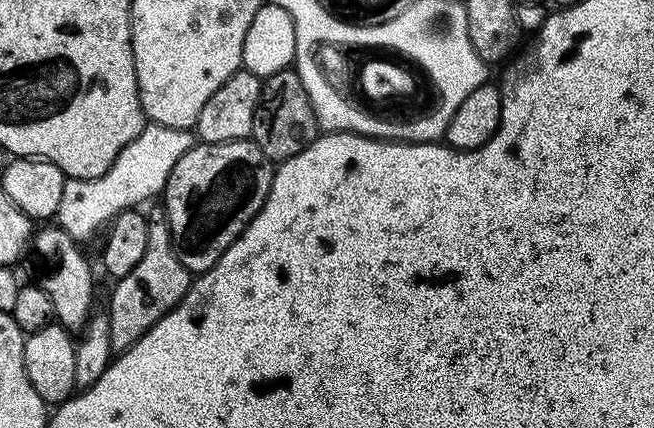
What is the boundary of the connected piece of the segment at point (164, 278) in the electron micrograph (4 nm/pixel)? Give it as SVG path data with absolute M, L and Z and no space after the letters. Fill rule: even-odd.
M156 210L156 213L151 213L148 222L146 251L142 253L138 266L134 266L130 274L111 285L112 297L108 300L106 315L110 322L110 346L113 353L119 354L134 346L134 342L138 342L138 338L142 338L150 326L174 310L190 290L193 279L193 273L188 272L186 266L178 262L178 254L174 254L172 235L163 211Z

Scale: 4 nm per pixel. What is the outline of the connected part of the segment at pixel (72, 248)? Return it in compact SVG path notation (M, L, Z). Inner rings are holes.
M58 226L44 228L35 233L30 241L30 256L36 259L36 272L40 287L50 294L54 302L54 314L58 323L69 330L83 329L93 315L92 268L80 253L81 245L71 240Z

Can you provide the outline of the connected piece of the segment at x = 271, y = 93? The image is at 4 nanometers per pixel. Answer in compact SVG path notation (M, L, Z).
M286 67L273 76L263 77L258 98L258 110L254 110L254 126L250 139L273 162L283 162L294 158L306 146L315 142L318 125L310 94L302 86L302 78L291 67Z

